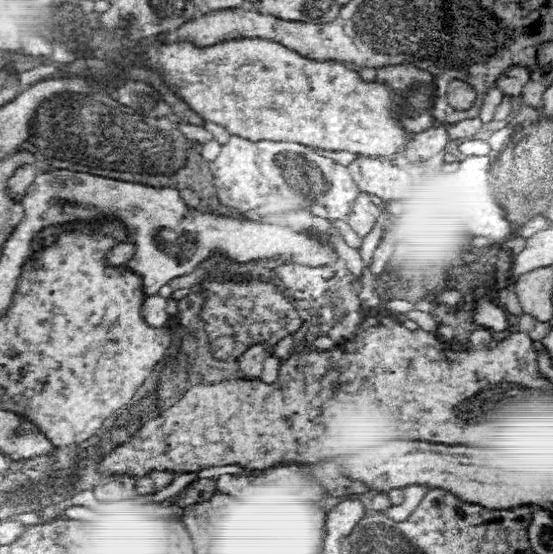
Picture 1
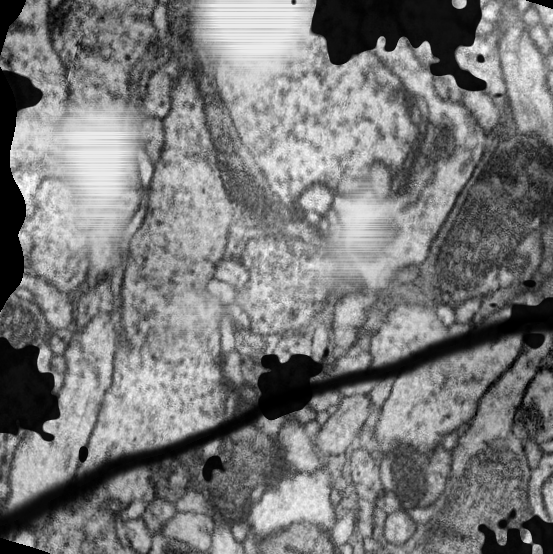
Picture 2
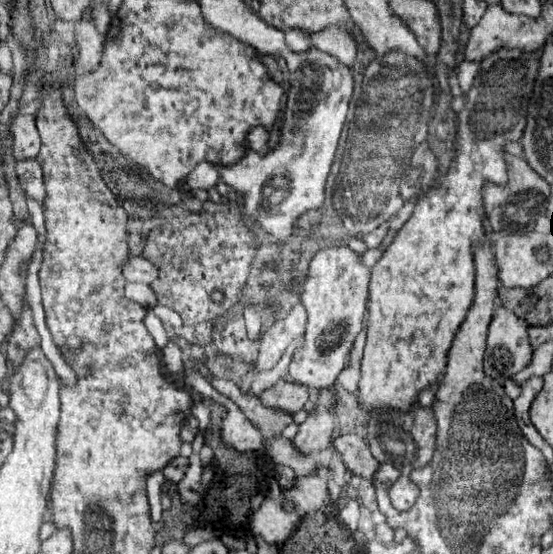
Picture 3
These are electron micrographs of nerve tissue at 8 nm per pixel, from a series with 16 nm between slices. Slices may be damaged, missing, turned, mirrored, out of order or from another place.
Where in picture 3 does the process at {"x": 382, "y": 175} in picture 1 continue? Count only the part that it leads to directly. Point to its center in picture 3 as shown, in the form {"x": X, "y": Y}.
{"x": 316, "y": 434}

